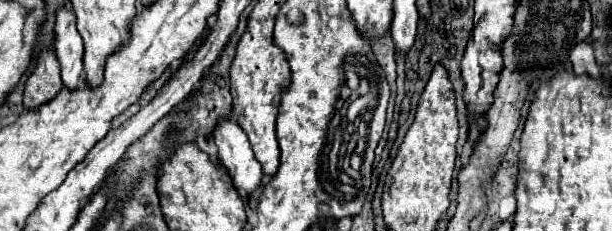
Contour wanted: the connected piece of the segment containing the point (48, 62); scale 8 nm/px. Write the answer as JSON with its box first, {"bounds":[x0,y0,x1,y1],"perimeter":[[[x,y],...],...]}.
{"bounds":[23,49,63,109],"perimeter":[[[43,49],[35,71],[27,79],[23,105],[25,109],[37,109],[39,105],[45,105],[47,101],[51,101],[61,89],[63,89],[63,81],[59,73],[59,61],[53,49]]]}

